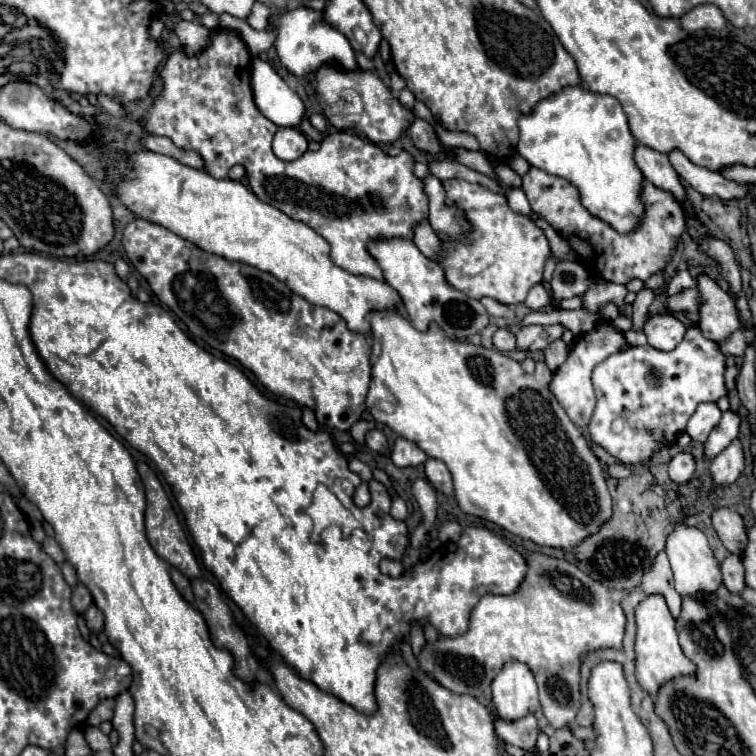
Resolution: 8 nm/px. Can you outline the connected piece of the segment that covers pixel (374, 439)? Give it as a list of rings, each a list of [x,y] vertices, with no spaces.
[[[374,429],[374,431],[370,431],[370,433],[366,435],[366,445],[368,445],[372,451],[378,451],[378,453],[388,455],[388,439],[386,439],[386,435],[384,435],[382,431],[378,431],[378,429]]]

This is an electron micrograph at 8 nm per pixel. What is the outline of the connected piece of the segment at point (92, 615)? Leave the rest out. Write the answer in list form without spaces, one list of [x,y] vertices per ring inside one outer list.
[[[92,603],[88,609],[86,609],[86,613],[84,613],[84,617],[86,617],[86,623],[88,623],[88,629],[92,631],[92,633],[98,633],[100,629],[102,629],[102,625],[104,625],[104,615],[102,615],[102,611]]]

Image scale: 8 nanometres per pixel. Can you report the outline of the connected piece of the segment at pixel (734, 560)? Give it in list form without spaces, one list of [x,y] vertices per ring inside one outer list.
[[[728,555],[722,561],[722,579],[724,579],[724,587],[728,587],[728,591],[742,593],[746,583],[744,583],[744,565],[738,555]]]

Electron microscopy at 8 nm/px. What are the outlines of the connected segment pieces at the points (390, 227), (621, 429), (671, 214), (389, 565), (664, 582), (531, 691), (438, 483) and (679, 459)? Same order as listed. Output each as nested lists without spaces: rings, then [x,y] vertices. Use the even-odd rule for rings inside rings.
[[[216,27],[212,31],[212,43],[198,55],[190,57],[182,49],[172,49],[160,71],[164,91],[150,107],[148,119],[142,127],[152,135],[170,137],[182,149],[196,149],[204,157],[206,171],[218,179],[226,179],[232,165],[244,165],[254,195],[322,235],[330,243],[330,257],[338,267],[352,275],[382,281],[384,273],[380,271],[376,259],[372,259],[368,245],[398,237],[412,241],[416,227],[428,219],[428,195],[424,191],[424,183],[414,175],[414,157],[408,151],[402,151],[398,157],[390,157],[368,139],[346,131],[334,131],[322,139],[318,151],[306,151],[296,161],[280,161],[272,153],[272,137],[278,127],[254,105],[250,73],[252,57],[246,43],[236,31],[228,31],[224,27]]]
[[[690,325],[682,343],[672,351],[656,351],[650,345],[642,345],[628,347],[626,351],[610,355],[606,361],[596,365],[592,373],[592,385],[596,391],[596,411],[588,425],[592,441],[604,447],[624,465],[648,463],[660,449],[666,447],[666,443],[674,443],[678,439],[700,403],[718,401],[722,395],[728,393],[724,383],[724,369],[726,355],[720,351],[718,343],[702,335],[698,325]],[[654,377],[660,377],[660,385],[656,385]]]
[[[532,167],[522,179],[524,179],[522,191],[528,197],[532,211],[538,213],[544,221],[548,221],[572,245],[572,249],[580,255],[580,261],[588,269],[590,269],[590,255],[592,255],[592,267],[596,275],[612,283],[628,283],[634,277],[648,281],[654,273],[662,273],[668,261],[672,259],[672,255],[676,253],[680,235],[686,229],[680,203],[676,203],[676,199],[670,193],[656,189],[650,181],[644,181],[644,189],[642,189],[646,215],[640,221],[640,227],[634,233],[620,235],[610,225],[590,215],[582,207],[576,187],[566,179],[550,175],[536,167]]]
[[[382,559],[380,561],[380,571],[384,575],[390,575],[390,577],[398,577],[404,569],[402,569],[402,563],[398,559]]]
[[[658,553],[654,565],[650,567],[650,571],[644,575],[642,579],[642,589],[652,595],[652,593],[658,593],[666,599],[666,605],[670,609],[670,613],[674,615],[674,619],[680,617],[680,611],[682,611],[682,595],[674,589],[674,583],[672,583],[672,569],[670,569],[670,563],[668,563],[668,557],[666,553]]]
[[[518,661],[502,667],[492,683],[492,701],[502,721],[518,721],[540,709],[532,671]]]
[[[428,459],[424,463],[424,471],[426,471],[426,479],[430,481],[430,485],[438,491],[438,493],[444,493],[444,495],[454,495],[454,489],[452,489],[452,475],[448,471],[448,467],[438,461],[438,459]]]
[[[680,451],[678,455],[674,455],[672,461],[668,463],[668,473],[674,483],[688,483],[694,471],[696,471],[696,459],[692,453],[686,453],[686,451]]]

